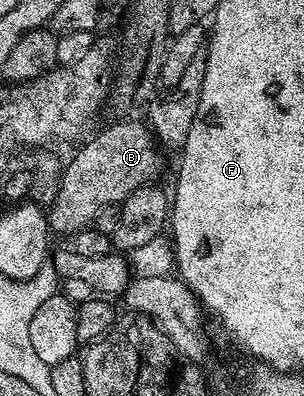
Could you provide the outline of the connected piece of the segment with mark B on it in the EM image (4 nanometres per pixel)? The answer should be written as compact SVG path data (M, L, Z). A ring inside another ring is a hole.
M112 123L105 131L97 130L79 148L81 151L64 163L64 176L56 201L46 211L49 228L55 234L57 231L68 237L83 231L95 220L102 205L121 204L125 197L134 193L134 189L157 178L155 175L160 171L162 151L151 130L140 123Z

